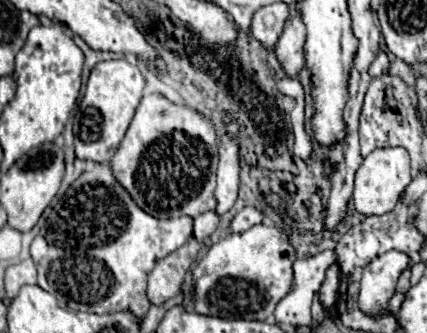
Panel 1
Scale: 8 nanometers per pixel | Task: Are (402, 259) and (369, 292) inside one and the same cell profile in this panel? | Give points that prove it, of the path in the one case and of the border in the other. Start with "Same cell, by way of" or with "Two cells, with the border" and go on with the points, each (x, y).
Same cell, by way of (381, 282)

